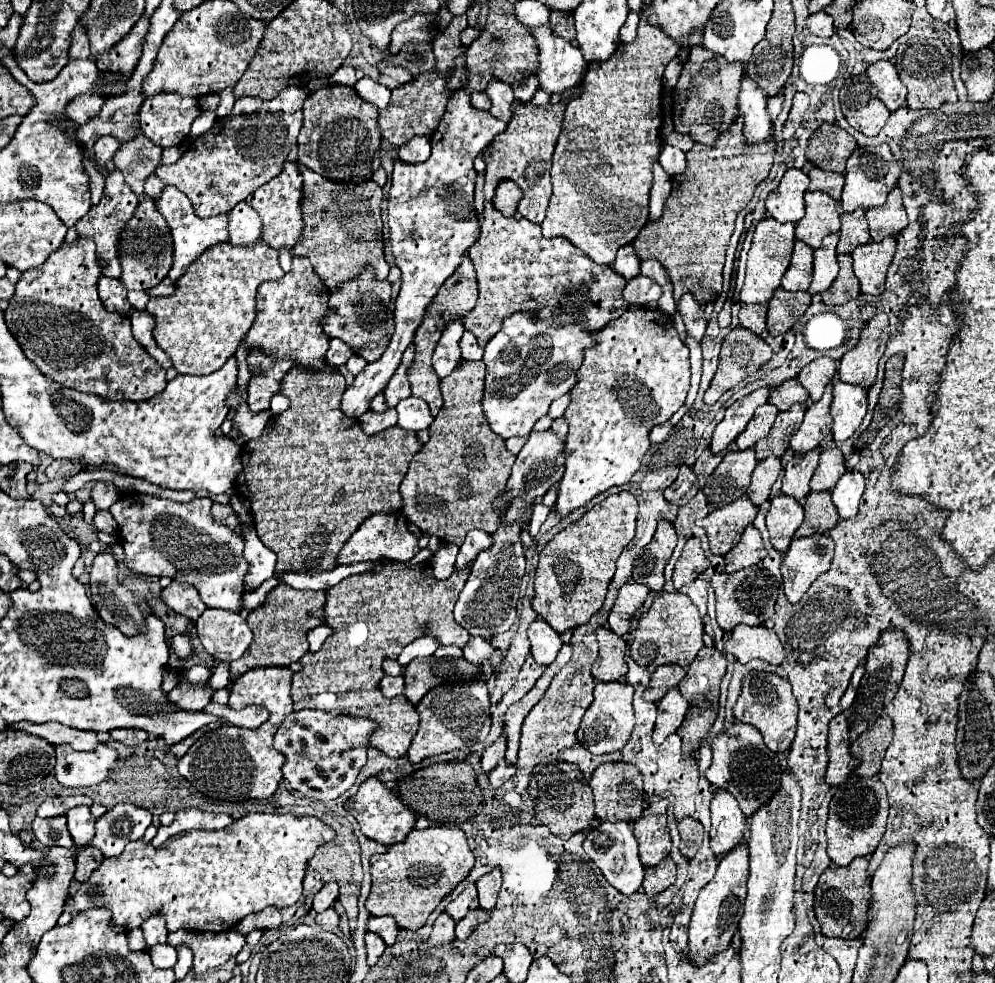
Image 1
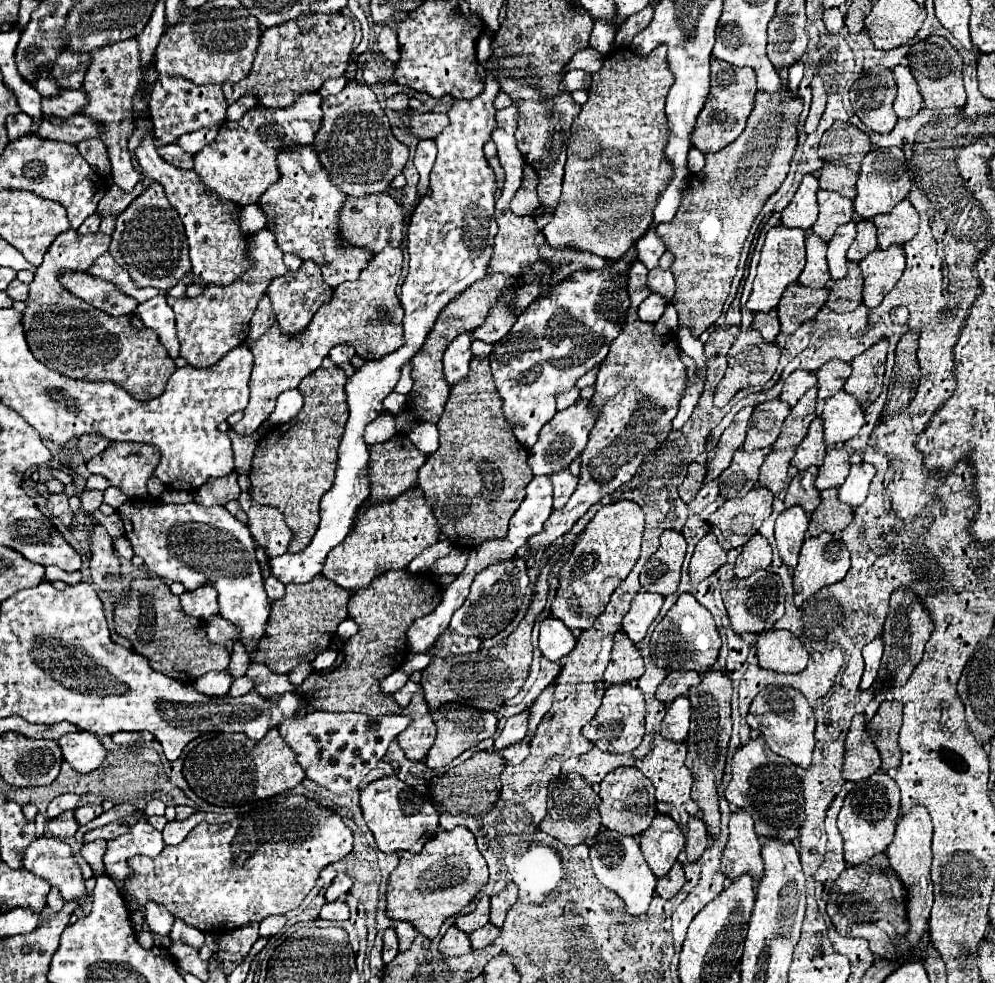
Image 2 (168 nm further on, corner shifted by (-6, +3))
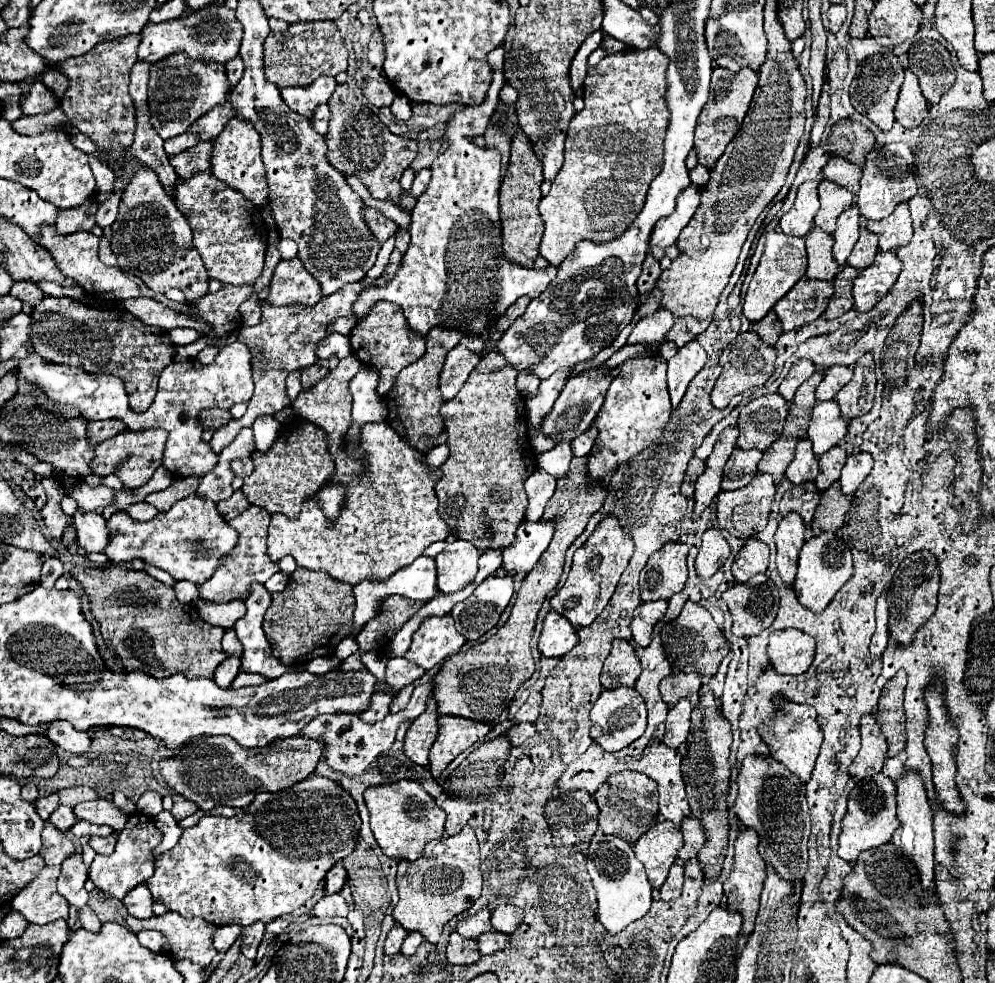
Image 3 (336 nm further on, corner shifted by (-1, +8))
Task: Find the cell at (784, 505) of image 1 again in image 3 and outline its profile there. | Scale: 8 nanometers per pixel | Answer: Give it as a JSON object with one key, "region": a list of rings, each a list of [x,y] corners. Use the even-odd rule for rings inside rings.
{"region":[[[789,512],[777,526],[775,546],[777,546],[777,570],[783,582],[789,586],[795,580],[797,556],[803,542],[803,520],[797,512]]]}

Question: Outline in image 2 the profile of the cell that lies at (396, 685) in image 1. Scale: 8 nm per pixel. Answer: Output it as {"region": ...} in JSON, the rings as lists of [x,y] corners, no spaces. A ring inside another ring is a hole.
{"region":[[[408,681],[400,691],[396,691],[396,693],[394,693],[394,701],[396,701],[400,707],[406,707],[406,705],[410,703],[412,695],[414,695],[418,689],[420,689],[420,685],[418,685],[418,683]]]}

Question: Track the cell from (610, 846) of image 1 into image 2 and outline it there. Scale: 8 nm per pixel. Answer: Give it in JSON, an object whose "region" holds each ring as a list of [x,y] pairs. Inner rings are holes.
{"region":[[[602,827],[598,831],[598,835],[590,841],[590,861],[592,861],[594,877],[598,881],[602,881],[602,885],[606,889],[616,893],[624,901],[626,915],[640,917],[648,911],[658,877],[646,865],[636,837],[626,837],[626,835],[620,835],[620,833],[614,833],[614,831],[608,831],[606,827]]]}

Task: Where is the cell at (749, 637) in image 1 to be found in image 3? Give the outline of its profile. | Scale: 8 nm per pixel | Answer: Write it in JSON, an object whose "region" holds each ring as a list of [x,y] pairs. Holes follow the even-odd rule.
{"region":[[[797,628],[769,634],[767,656],[779,674],[803,674],[815,656],[815,640]]]}

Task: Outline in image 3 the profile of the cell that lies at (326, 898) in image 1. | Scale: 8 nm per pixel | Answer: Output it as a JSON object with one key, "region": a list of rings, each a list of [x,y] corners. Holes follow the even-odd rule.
{"region":[[[335,864],[327,876],[325,876],[325,894],[337,894],[341,892],[341,888],[345,886],[345,880],[347,880],[347,872],[341,864]]]}

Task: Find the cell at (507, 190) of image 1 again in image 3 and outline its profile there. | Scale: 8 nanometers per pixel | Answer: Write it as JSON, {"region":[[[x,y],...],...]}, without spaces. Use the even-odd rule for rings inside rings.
{"region":[[[517,130],[511,138],[511,160],[507,174],[501,182],[499,190],[499,206],[501,206],[501,226],[503,226],[503,256],[521,264],[523,268],[531,268],[535,258],[539,256],[539,242],[543,234],[543,220],[539,216],[539,200],[541,200],[541,162],[533,154],[533,148],[527,136]]]}

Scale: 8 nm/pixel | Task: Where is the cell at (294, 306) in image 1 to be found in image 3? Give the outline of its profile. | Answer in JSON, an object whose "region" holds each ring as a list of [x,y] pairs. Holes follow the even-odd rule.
{"region":[[[299,258],[281,260],[273,272],[269,296],[263,300],[271,306],[315,306],[321,300],[321,286],[305,270]]]}

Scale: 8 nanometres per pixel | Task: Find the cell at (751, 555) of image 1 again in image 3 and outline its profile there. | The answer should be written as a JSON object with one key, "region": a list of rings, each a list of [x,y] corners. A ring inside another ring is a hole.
{"region":[[[751,536],[745,542],[745,546],[739,550],[739,554],[737,554],[737,558],[735,558],[733,566],[731,566],[731,572],[733,572],[737,582],[747,582],[753,574],[765,572],[767,562],[769,562],[767,544]]]}

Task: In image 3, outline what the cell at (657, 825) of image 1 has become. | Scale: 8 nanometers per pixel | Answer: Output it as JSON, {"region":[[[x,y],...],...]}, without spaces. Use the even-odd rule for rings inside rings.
{"region":[[[669,820],[657,822],[653,830],[645,832],[635,842],[635,856],[645,866],[653,888],[661,888],[661,884],[665,882],[667,872],[675,862],[681,844],[683,844],[683,834]]]}

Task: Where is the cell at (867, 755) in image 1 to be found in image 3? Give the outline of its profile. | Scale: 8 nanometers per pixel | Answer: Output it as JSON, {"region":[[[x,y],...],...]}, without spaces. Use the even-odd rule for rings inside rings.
{"region":[[[899,670],[895,678],[891,678],[881,692],[879,708],[875,712],[875,720],[887,740],[887,756],[893,758],[905,748],[905,714],[903,714],[903,692],[907,684],[905,670]]]}

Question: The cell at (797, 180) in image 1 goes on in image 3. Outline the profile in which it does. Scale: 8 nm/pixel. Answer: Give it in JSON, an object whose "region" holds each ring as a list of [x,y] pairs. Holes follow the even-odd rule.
{"region":[[[807,180],[799,186],[793,208],[785,212],[779,220],[781,232],[791,236],[805,236],[813,228],[813,216],[819,210],[817,186],[819,186],[817,180]]]}

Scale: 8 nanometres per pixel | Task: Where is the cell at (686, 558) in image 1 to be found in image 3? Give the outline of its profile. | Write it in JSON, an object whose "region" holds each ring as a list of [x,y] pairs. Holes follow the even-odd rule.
{"region":[[[709,528],[703,534],[703,542],[701,542],[701,550],[697,554],[695,560],[695,570],[701,578],[709,578],[713,576],[723,562],[727,560],[731,548],[727,544],[727,540],[721,536],[719,528]]]}

